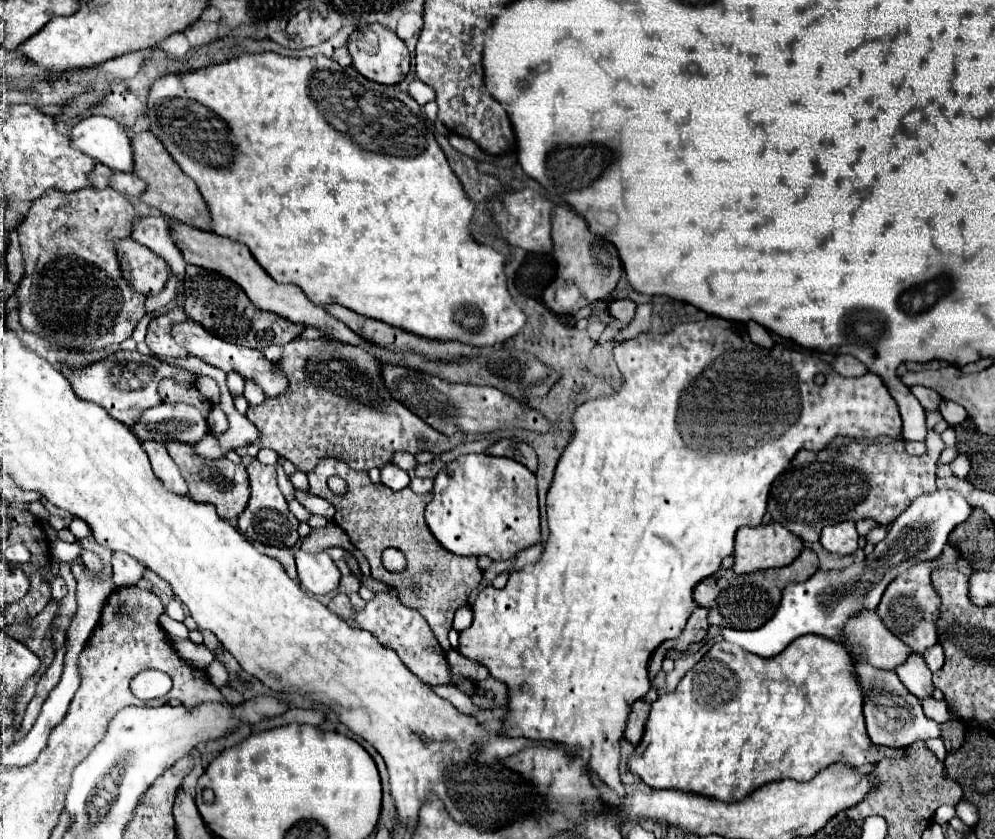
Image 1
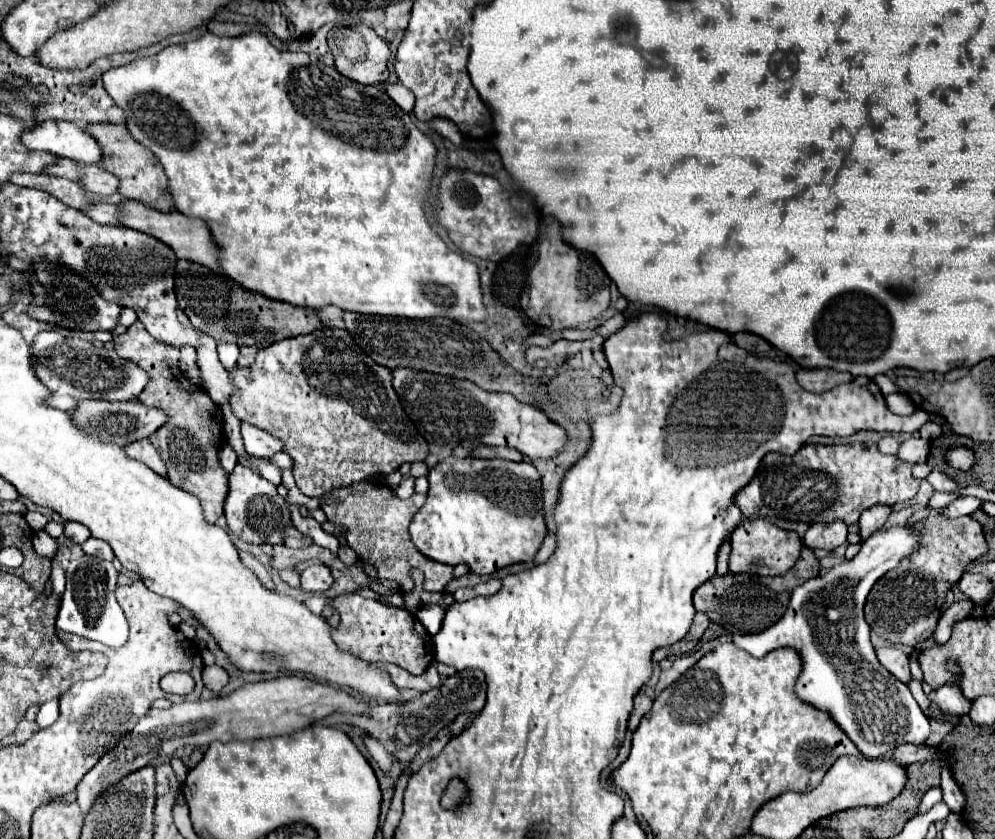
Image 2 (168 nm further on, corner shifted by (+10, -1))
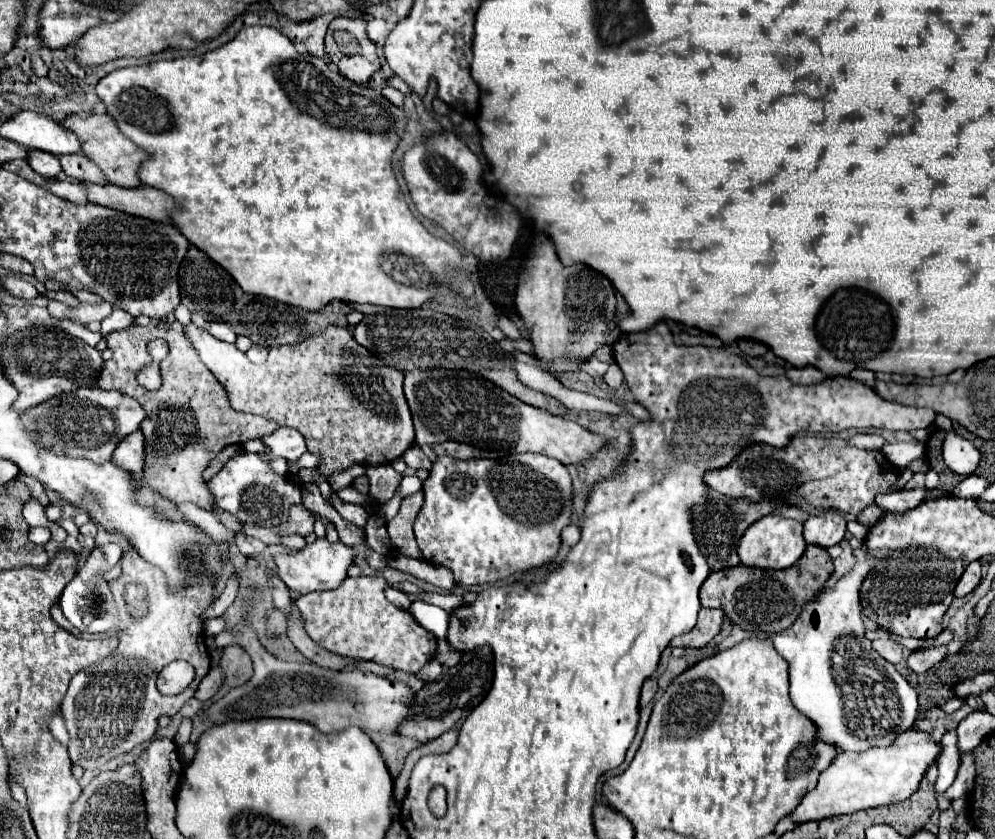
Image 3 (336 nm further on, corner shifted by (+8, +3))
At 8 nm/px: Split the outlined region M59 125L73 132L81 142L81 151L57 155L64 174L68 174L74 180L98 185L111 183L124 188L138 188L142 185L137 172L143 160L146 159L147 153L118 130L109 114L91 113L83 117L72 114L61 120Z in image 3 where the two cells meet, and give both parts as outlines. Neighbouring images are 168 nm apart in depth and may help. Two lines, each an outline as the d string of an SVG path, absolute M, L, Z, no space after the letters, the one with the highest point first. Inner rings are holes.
M91 113L83 117L72 114L61 120L59 125L66 127L66 130L70 130L80 139L82 153L100 167L107 183L123 186L124 188L138 188L142 185L137 172L143 160L146 159L147 153L118 130L109 114Z
M82 151L74 154L57 155L64 174L83 182L106 185L107 180L100 167L86 158Z

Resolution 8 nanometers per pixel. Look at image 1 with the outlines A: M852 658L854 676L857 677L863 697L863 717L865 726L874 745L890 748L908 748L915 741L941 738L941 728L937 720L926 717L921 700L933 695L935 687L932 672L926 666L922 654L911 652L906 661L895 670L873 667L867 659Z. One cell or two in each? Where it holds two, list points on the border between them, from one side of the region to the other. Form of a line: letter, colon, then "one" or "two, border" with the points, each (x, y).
A: two, border (895, 670), (894, 672), (899, 680), (920, 700)

